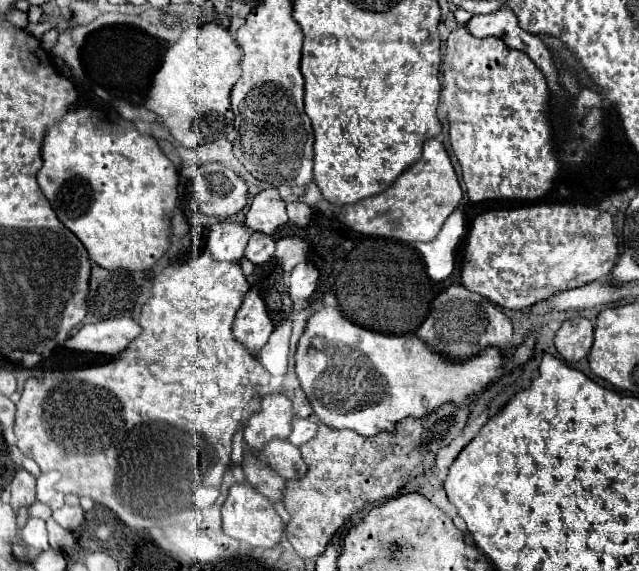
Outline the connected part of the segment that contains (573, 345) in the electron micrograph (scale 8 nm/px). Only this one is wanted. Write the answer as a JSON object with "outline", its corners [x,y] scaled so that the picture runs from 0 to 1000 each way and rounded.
{"outline":[[[897,555],[878,569],[869,587],[869,608],[890,636],[922,622],[928,601],[928,566],[915,555]]]}

